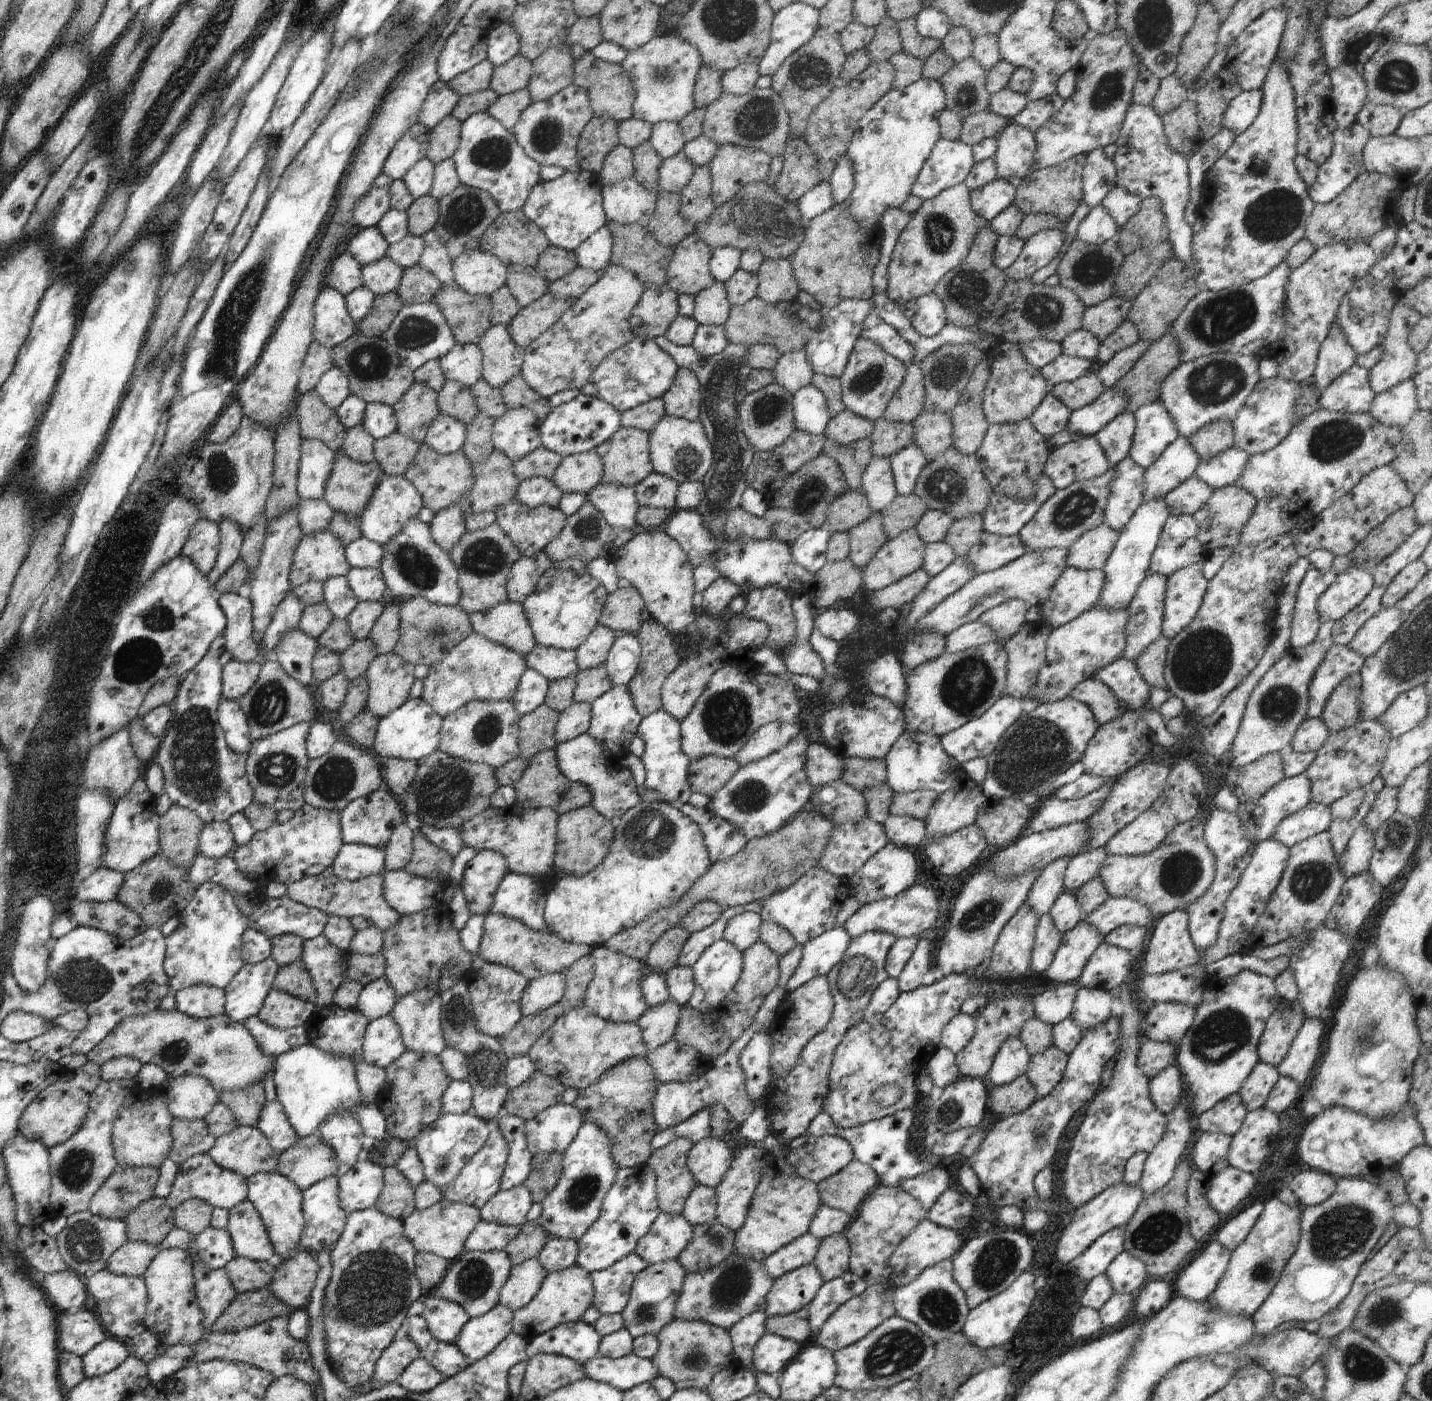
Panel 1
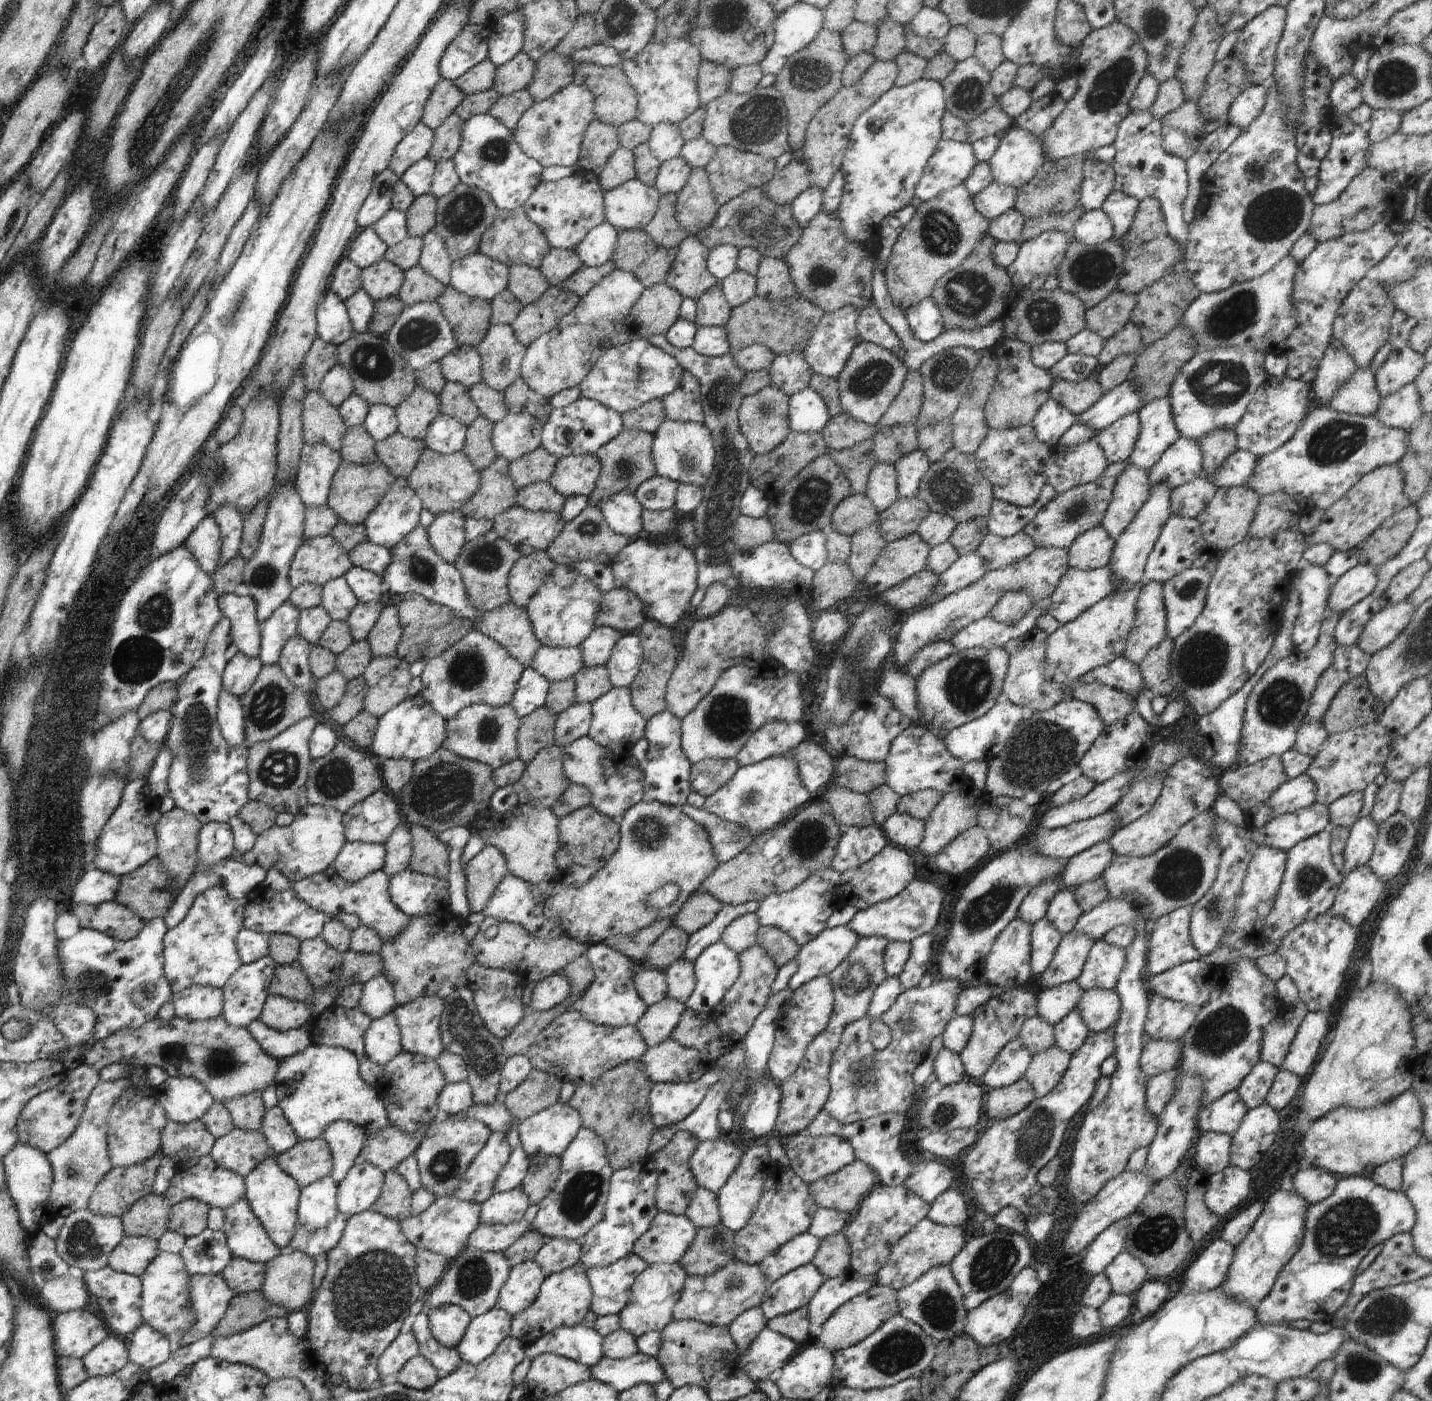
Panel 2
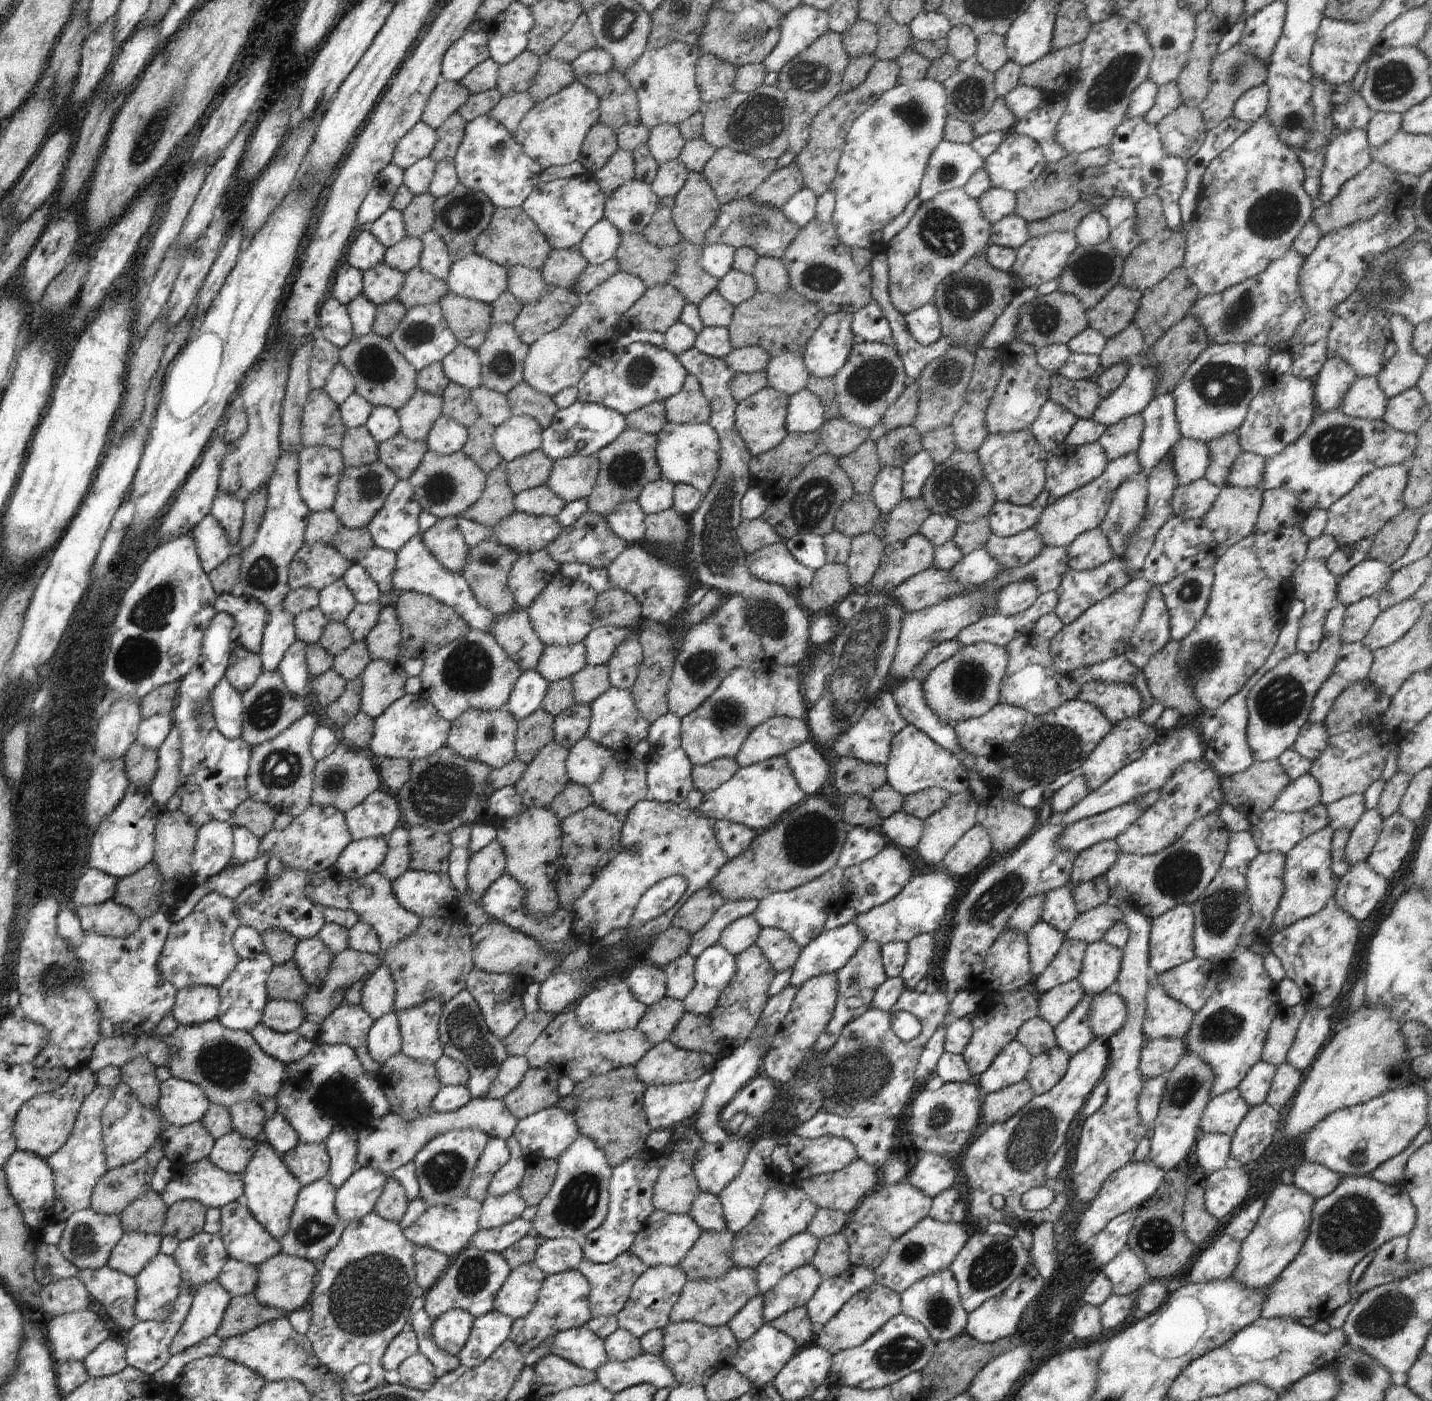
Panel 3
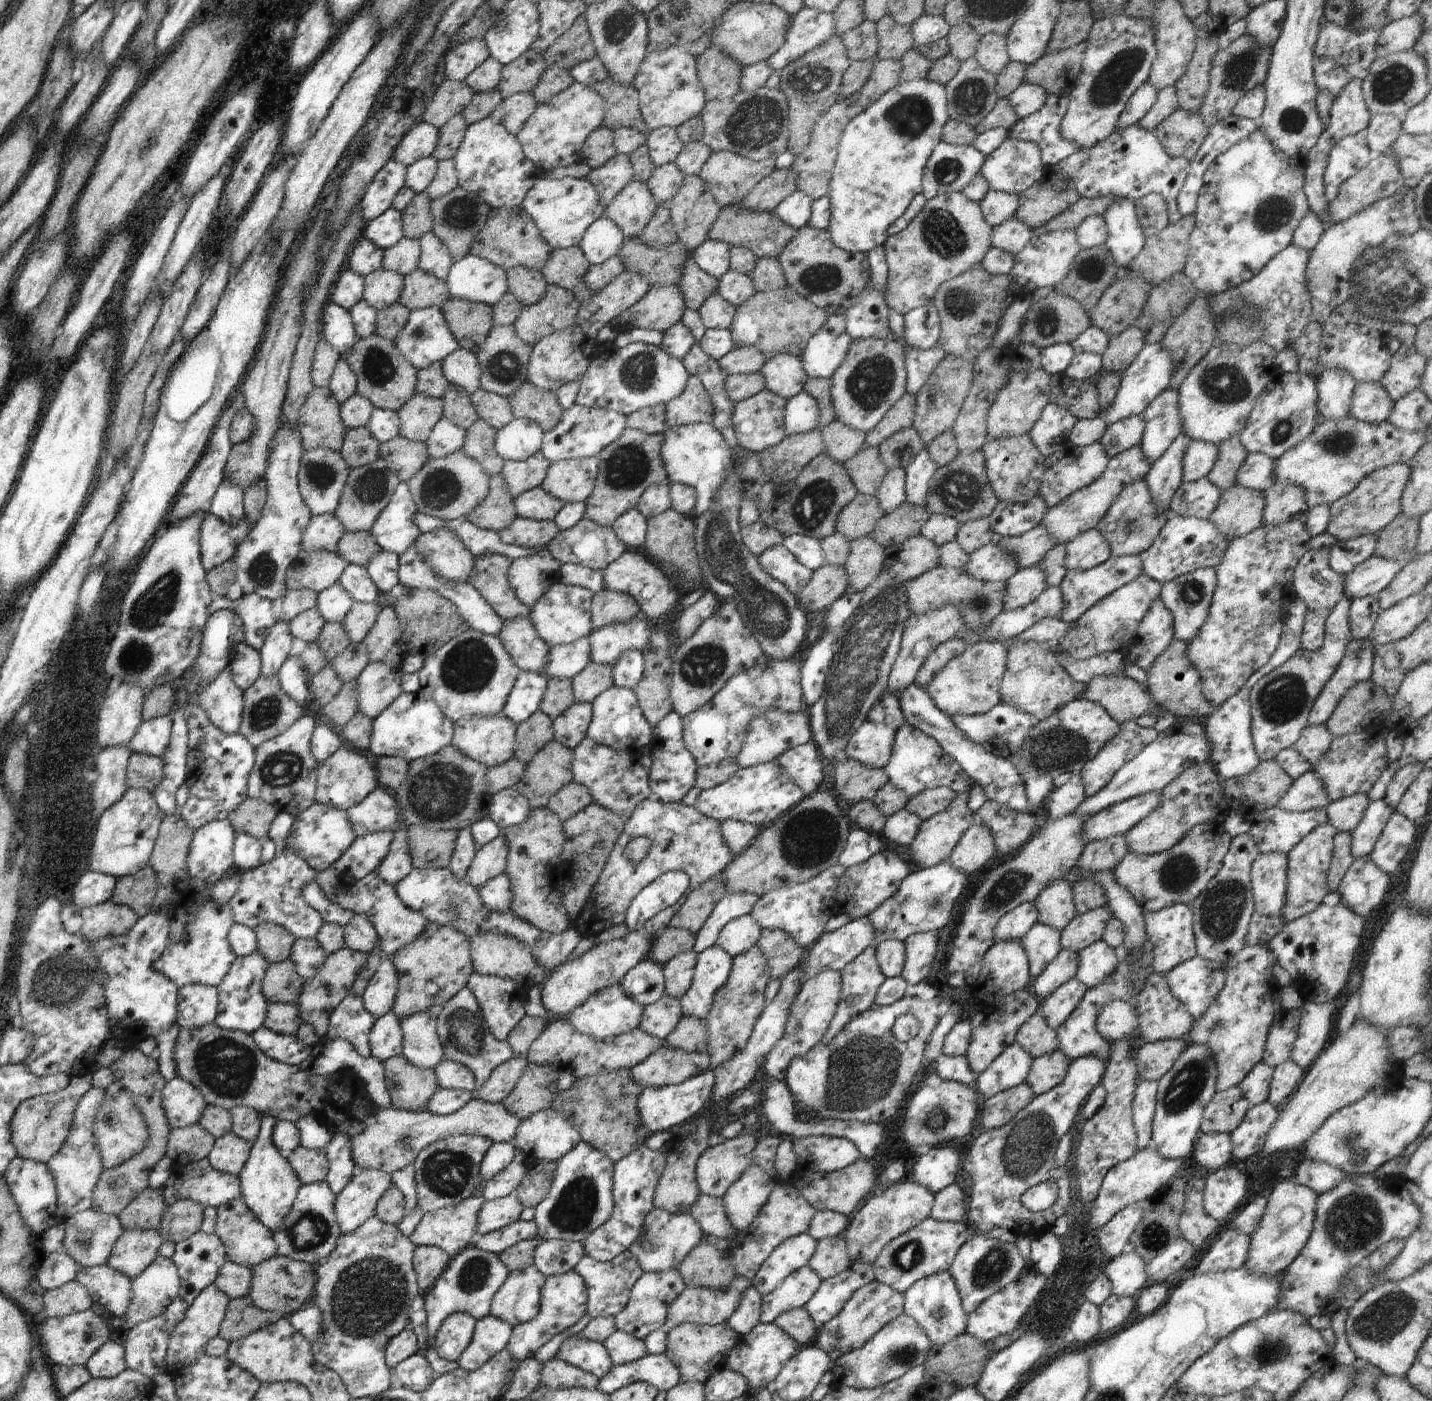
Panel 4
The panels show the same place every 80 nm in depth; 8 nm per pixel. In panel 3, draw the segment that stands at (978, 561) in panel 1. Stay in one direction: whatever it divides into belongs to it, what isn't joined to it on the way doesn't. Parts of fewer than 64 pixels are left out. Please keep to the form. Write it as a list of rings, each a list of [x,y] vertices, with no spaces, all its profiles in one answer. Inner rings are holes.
[[[1028,529],[1011,537],[999,537],[992,533],[983,549],[1004,569],[1017,567],[1032,560],[1046,546],[1041,536]]]

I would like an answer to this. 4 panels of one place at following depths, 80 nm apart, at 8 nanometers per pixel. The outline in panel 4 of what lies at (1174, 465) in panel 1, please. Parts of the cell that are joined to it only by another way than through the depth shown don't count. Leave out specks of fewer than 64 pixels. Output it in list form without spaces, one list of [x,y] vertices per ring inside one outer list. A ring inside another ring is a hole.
[[[1192,439],[1182,459],[1183,482],[1200,480],[1213,469],[1218,454],[1217,445]]]

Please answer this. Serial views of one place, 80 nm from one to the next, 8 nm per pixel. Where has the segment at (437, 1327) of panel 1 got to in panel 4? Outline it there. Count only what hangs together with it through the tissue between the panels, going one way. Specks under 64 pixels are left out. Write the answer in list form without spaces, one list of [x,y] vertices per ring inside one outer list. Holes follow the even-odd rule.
[[[466,1313],[447,1316],[435,1334],[434,1348],[443,1359],[457,1361],[470,1344],[477,1320]]]

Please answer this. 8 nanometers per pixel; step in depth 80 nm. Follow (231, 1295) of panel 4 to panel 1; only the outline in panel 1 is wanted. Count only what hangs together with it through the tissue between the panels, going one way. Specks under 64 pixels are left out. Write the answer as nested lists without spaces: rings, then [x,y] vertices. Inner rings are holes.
[[[234,1257],[224,1270],[237,1293],[267,1290],[277,1268],[267,1261],[253,1261],[246,1257]]]

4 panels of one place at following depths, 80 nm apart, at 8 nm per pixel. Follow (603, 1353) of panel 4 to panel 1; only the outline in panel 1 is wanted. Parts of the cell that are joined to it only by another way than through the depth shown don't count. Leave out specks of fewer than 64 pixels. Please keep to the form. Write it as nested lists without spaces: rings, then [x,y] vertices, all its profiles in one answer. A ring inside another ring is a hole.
[[[584,1321],[562,1323],[538,1336],[525,1348],[528,1358],[538,1353],[567,1356],[581,1365],[598,1355],[601,1336]]]

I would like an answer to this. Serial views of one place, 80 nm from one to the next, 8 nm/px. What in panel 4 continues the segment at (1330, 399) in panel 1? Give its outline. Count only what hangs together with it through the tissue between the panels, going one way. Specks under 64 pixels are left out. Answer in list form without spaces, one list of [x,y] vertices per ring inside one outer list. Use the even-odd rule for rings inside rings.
[[[1378,382],[1356,383],[1350,403],[1349,415],[1358,420],[1380,424],[1391,415],[1394,401]]]

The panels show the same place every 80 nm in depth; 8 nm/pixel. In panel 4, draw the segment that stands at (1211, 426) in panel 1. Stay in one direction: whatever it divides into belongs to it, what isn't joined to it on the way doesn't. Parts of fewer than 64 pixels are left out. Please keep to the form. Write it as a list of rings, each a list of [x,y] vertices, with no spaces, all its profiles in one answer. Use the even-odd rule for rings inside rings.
[[[1239,435],[1217,444],[1218,454],[1213,469],[1206,478],[1214,483],[1221,491],[1236,486],[1235,476],[1240,465],[1244,462],[1247,450],[1242,446]]]

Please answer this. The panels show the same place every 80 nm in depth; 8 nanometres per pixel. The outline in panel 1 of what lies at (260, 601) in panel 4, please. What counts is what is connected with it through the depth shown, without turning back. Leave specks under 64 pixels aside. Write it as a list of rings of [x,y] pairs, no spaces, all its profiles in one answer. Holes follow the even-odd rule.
[[[224,593],[220,595],[217,603],[222,609],[224,616],[227,618],[226,628],[221,632],[226,642],[224,650],[230,652],[231,659],[241,663],[261,660],[259,644],[252,638],[253,631],[253,612],[252,603],[250,599],[241,597],[238,593]]]

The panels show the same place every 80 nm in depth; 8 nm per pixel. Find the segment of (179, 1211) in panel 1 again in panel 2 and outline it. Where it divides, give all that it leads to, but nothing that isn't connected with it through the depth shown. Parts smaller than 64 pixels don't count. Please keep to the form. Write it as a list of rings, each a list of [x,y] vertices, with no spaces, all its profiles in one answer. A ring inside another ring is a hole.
[[[198,1199],[183,1200],[171,1205],[167,1230],[177,1232],[186,1238],[198,1236],[207,1228],[210,1209],[210,1206]]]

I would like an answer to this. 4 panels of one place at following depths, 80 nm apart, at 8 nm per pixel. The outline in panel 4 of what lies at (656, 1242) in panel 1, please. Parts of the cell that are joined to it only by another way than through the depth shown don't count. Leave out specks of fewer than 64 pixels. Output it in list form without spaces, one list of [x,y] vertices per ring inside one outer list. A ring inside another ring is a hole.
[[[654,1207],[647,1215],[638,1240],[629,1248],[645,1273],[677,1269],[686,1255],[703,1239],[704,1232],[690,1212],[674,1214]]]

